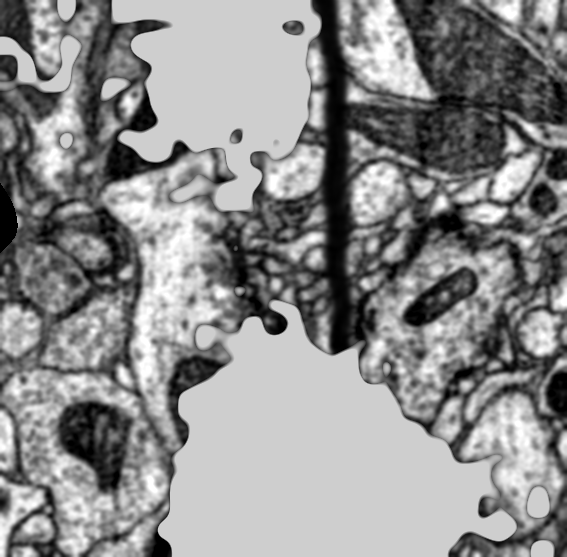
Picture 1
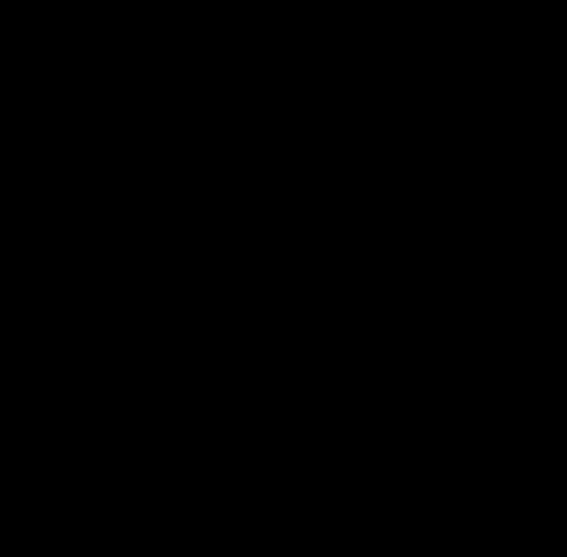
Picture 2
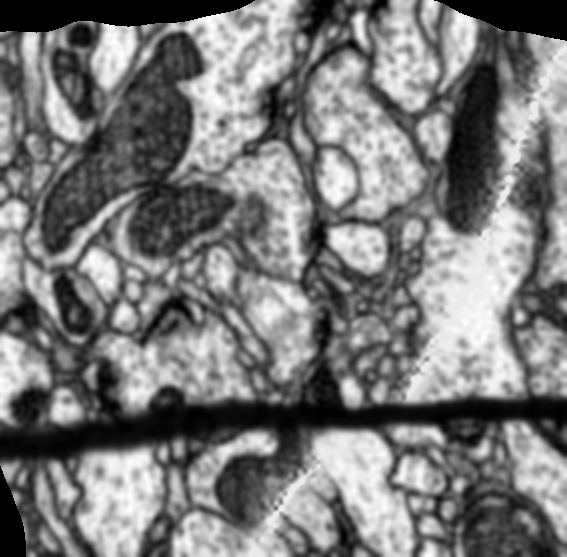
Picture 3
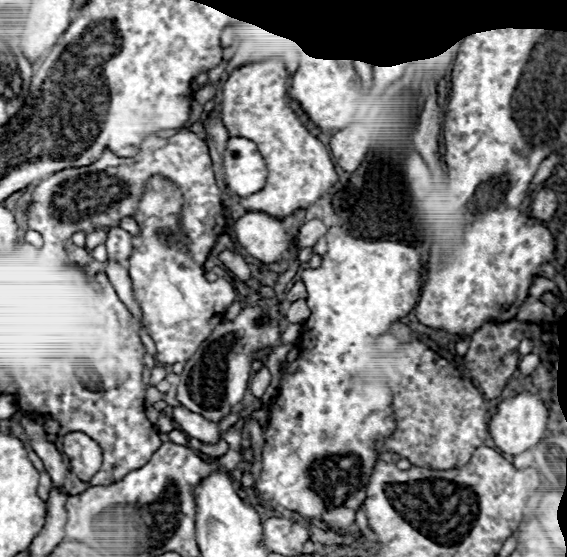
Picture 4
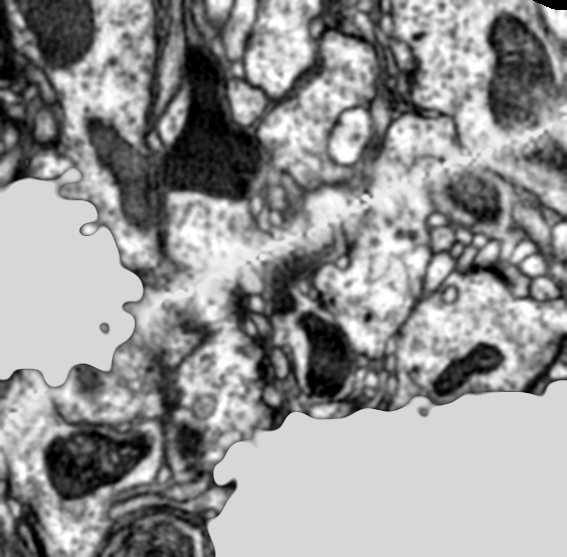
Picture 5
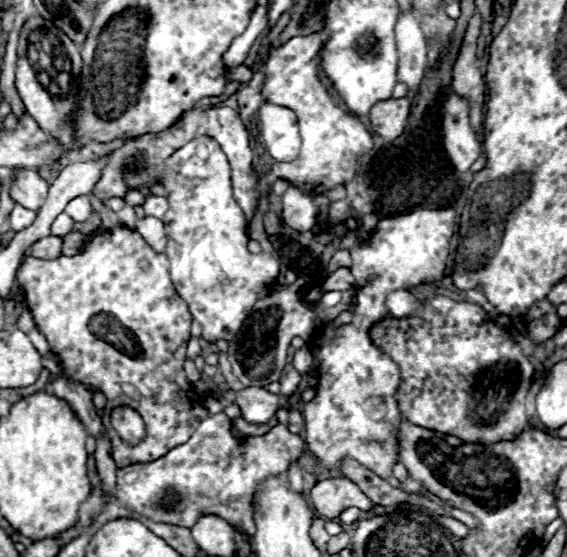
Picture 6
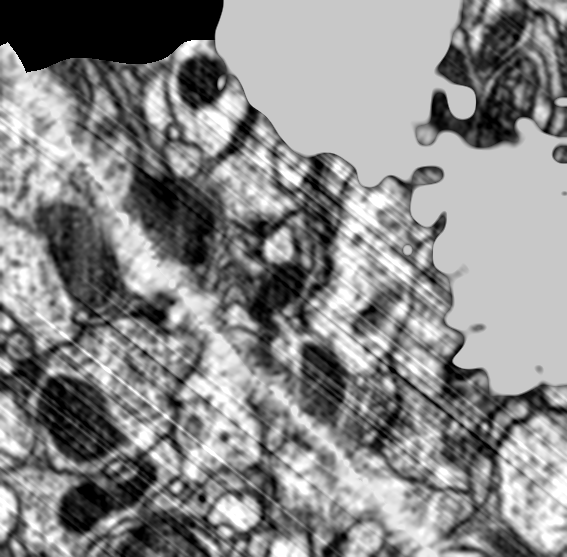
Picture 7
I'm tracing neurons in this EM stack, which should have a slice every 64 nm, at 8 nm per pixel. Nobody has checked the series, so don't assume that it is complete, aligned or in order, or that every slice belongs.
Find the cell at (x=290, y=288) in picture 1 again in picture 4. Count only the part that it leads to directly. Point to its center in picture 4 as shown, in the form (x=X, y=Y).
(x=258, y=385)

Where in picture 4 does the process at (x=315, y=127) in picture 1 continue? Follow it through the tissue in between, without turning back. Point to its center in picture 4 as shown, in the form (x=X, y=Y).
(x=246, y=170)

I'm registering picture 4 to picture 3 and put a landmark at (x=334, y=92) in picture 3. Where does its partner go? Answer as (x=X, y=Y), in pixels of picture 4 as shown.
(x=258, y=94)

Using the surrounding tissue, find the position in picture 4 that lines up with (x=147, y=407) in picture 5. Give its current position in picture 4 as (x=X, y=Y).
(x=383, y=446)

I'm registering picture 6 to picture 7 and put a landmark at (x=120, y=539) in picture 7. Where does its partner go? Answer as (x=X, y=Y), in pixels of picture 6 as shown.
(x=452, y=515)

